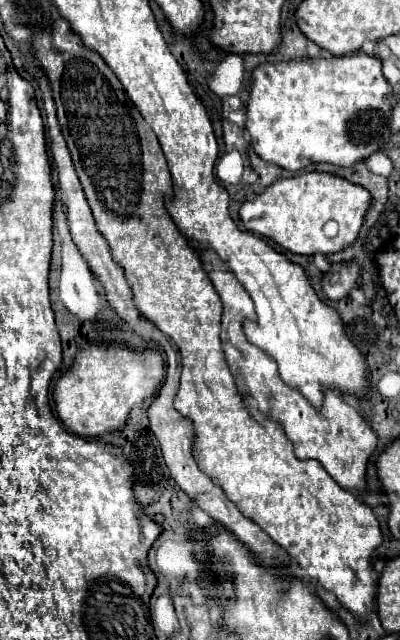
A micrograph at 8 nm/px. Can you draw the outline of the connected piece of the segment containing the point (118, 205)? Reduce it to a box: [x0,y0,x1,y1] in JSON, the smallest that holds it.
[34,18,382,624]

